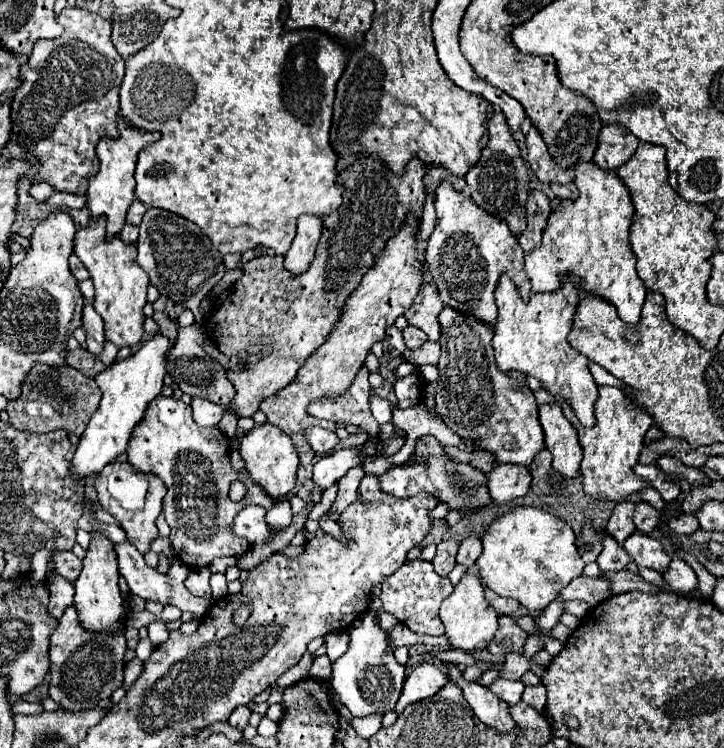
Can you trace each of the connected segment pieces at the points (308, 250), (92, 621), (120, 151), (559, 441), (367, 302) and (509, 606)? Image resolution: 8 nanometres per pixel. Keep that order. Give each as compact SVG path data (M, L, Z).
M300 216L298 218L298 232L296 238L292 240L290 250L284 254L284 268L292 274L292 276L300 276L308 270L312 258L314 258L314 250L318 246L322 234L322 220L316 216Z
M92 534L92 544L86 550L84 558L84 568L80 578L76 580L76 596L74 596L74 608L78 612L78 620L82 628L92 630L92 632L116 632L118 624L124 616L124 598L118 588L118 560L114 552L114 544L102 536L102 534Z
M122 118L118 120L118 130L120 130L120 136L116 140L100 140L100 144L96 146L96 154L100 160L100 172L88 182L88 192L86 192L90 218L98 220L100 216L106 216L106 238L118 236L120 230L124 228L128 206L134 200L132 176L134 176L138 152L146 144L156 142L160 138L160 132L140 132L136 128L130 128L126 122L122 122Z
M542 404L538 410L544 430L544 444L552 454L552 468L564 478L580 476L578 468L582 460L582 448L578 444L576 428L572 428L572 424L564 418L558 404Z
M414 216L406 218L406 226L400 228L400 232L388 240L384 252L378 256L376 264L368 274L362 278L362 284L350 294L346 300L346 306L342 310L340 320L336 322L334 330L330 332L328 340L306 360L306 364L296 374L294 382L282 388L276 396L264 400L260 404L260 410L268 416L268 422L278 426L284 434L288 434L300 454L302 464L314 464L314 452L308 446L304 438L304 428L308 426L320 426L336 430L334 422L312 418L306 408L312 400L322 396L338 396L346 388L350 388L354 376L362 368L370 348L374 342L384 340L386 328L394 324L398 316L404 314L404 310L410 308L414 296L420 290L422 284L422 264L416 260L416 238L418 238L420 222Z
M484 588L484 594L486 594L486 600L488 604L498 612L498 614L512 614L518 610L518 602L512 600L512 598L502 598L502 596L496 596L490 588Z

